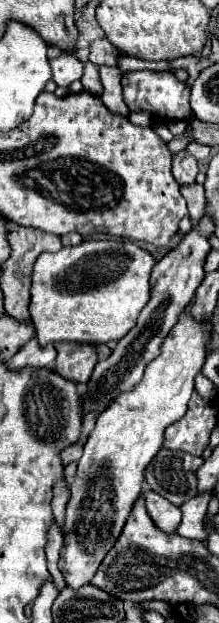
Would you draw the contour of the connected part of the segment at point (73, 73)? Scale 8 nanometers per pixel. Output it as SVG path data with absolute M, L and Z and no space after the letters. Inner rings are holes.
M62 53L56 59L50 59L50 65L52 65L52 79L58 87L68 87L84 73L82 61L76 55L68 55L68 53Z

